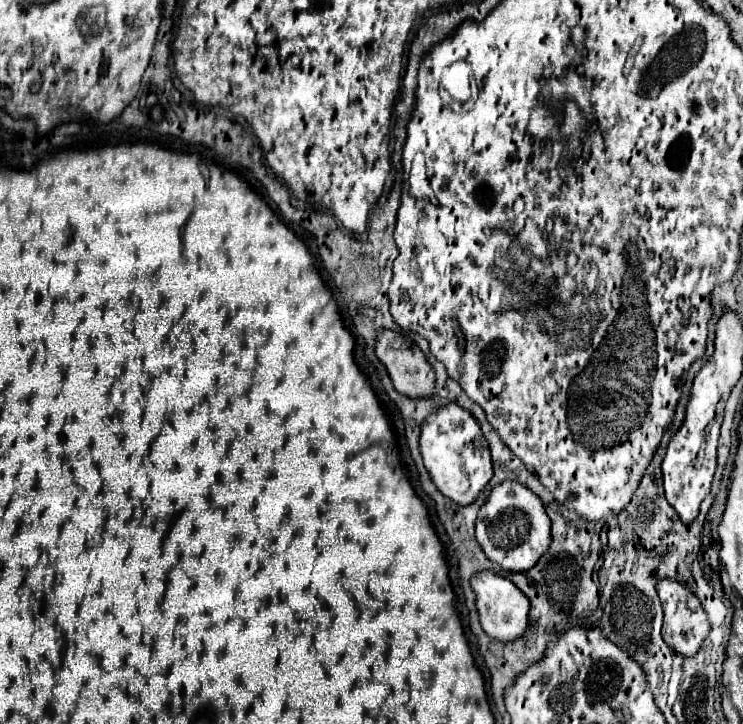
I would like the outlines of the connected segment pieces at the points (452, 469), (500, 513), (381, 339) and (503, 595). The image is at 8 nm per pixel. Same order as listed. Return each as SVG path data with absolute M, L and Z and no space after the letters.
M455 404L437 410L423 422L419 450L423 456L423 464L431 474L431 480L455 504L473 504L493 478L491 452L475 416L469 410L459 408Z
M511 480L493 488L489 502L479 510L475 532L485 556L507 572L529 572L551 546L551 522L539 496Z
M381 330L377 336L377 356L387 366L389 378L393 380L393 386L399 394L411 398L431 398L435 394L435 372L425 360L423 352L407 336L391 330Z
M479 572L471 582L477 596L477 610L483 630L497 642L515 642L523 638L523 632L527 632L527 616L531 610L525 594L511 580L505 580L503 576L497 576L493 572Z

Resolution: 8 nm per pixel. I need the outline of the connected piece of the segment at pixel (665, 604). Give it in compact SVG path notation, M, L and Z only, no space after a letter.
M661 580L659 586L657 586L657 592L659 592L659 600L661 600L661 608L663 608L663 640L665 644L679 656L685 656L685 658L693 658L703 640L709 636L709 620L699 604L699 600L687 590L683 588L679 582L675 580Z

